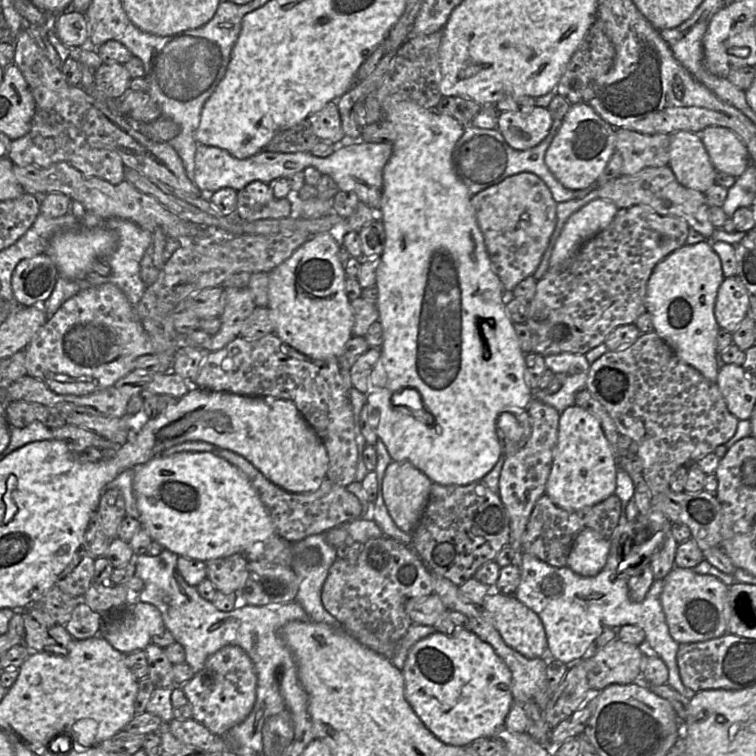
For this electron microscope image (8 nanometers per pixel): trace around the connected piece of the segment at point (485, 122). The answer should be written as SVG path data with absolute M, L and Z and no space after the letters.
M484 106L472 119L470 125L465 126L464 133L453 150L454 171L467 186L472 196L520 172L532 172L540 177L548 186L557 203L583 198L595 189L595 186L577 190L569 189L555 178L545 164L546 150L562 125L562 120L553 120L549 134L538 145L526 150L516 150L505 141L497 128L499 113L494 106Z

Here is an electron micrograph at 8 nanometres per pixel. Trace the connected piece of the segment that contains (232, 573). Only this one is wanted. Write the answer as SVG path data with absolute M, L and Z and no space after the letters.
M234 554L226 558L211 560L206 563L207 578L215 588L225 594L241 591L248 571L248 560L243 554Z

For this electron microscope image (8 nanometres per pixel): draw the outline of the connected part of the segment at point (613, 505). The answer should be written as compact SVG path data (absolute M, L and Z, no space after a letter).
M545 493L536 502L522 536L524 553L529 553L554 567L567 567L567 558L577 535L585 528L591 528L610 539L619 523L621 501L616 494L593 506L577 511L566 511L554 504Z

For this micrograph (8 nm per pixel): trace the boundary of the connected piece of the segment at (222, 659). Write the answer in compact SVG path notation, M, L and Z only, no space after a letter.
M228 645L211 655L204 667L182 686L192 708L192 718L212 733L224 737L234 726L243 722L253 709L256 701L257 674L248 654L239 646Z

